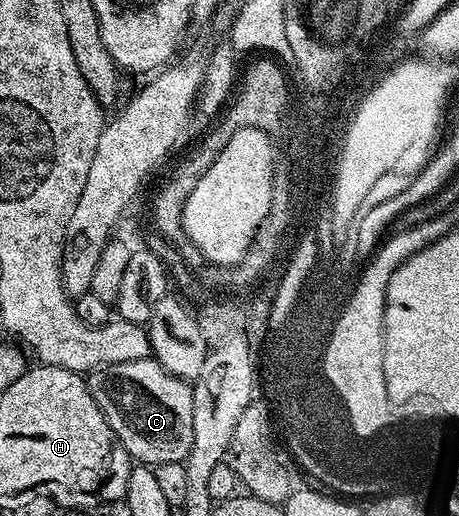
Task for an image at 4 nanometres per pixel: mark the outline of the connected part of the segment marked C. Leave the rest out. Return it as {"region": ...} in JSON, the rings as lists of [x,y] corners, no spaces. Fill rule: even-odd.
{"region":[[[148,358],[106,364],[88,373],[87,383],[118,442],[138,465],[180,464],[187,460],[192,448],[193,389],[186,381],[173,376],[156,359]]]}

